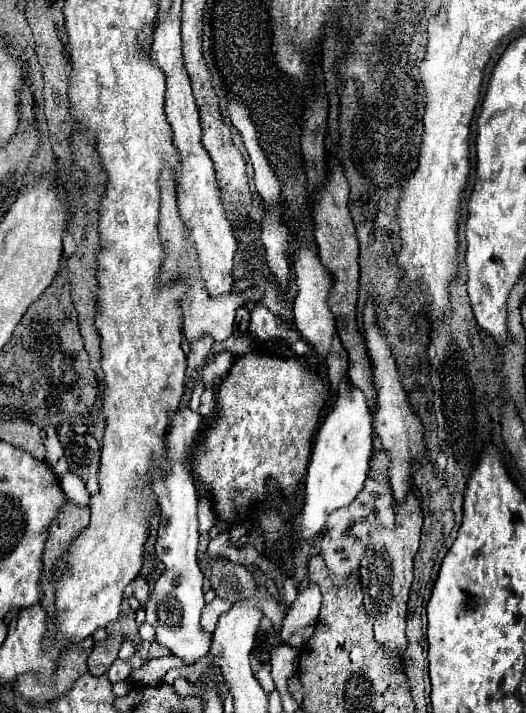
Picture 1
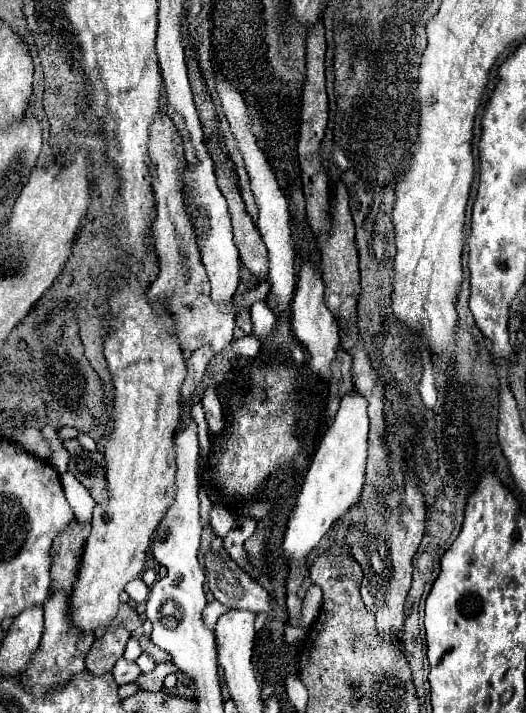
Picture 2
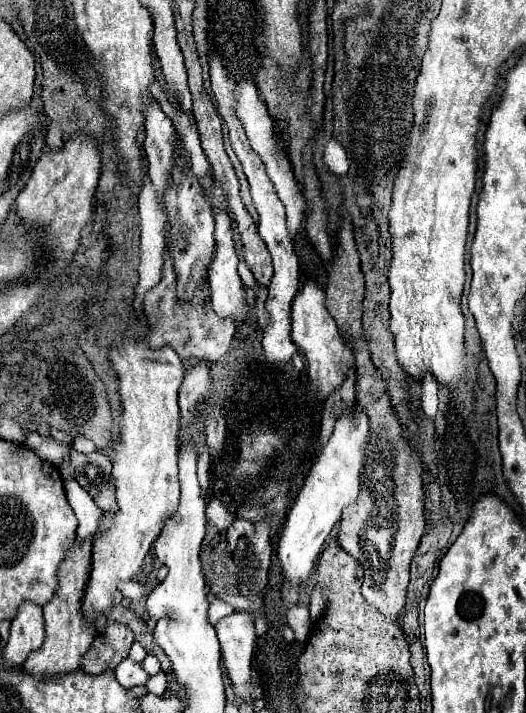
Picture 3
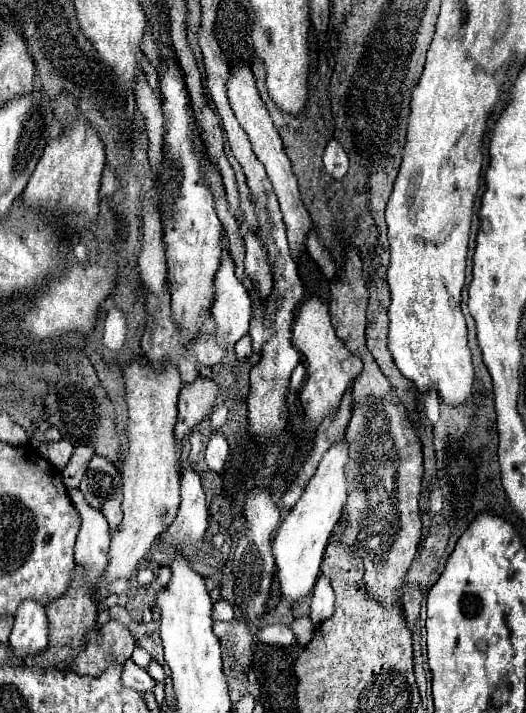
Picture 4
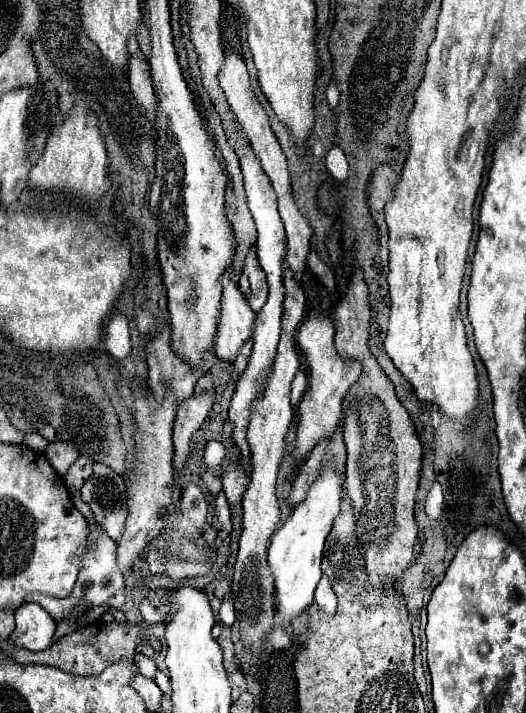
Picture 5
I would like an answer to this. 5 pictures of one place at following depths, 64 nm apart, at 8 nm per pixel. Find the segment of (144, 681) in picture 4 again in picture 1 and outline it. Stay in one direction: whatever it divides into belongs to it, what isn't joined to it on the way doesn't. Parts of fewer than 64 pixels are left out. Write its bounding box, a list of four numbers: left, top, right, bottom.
[108,660,132,684]

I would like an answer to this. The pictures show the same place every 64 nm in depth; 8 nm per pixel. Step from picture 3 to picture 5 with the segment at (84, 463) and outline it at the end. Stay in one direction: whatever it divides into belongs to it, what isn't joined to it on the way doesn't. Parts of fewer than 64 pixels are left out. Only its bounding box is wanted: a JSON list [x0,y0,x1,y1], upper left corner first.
[80,464,128,542]

